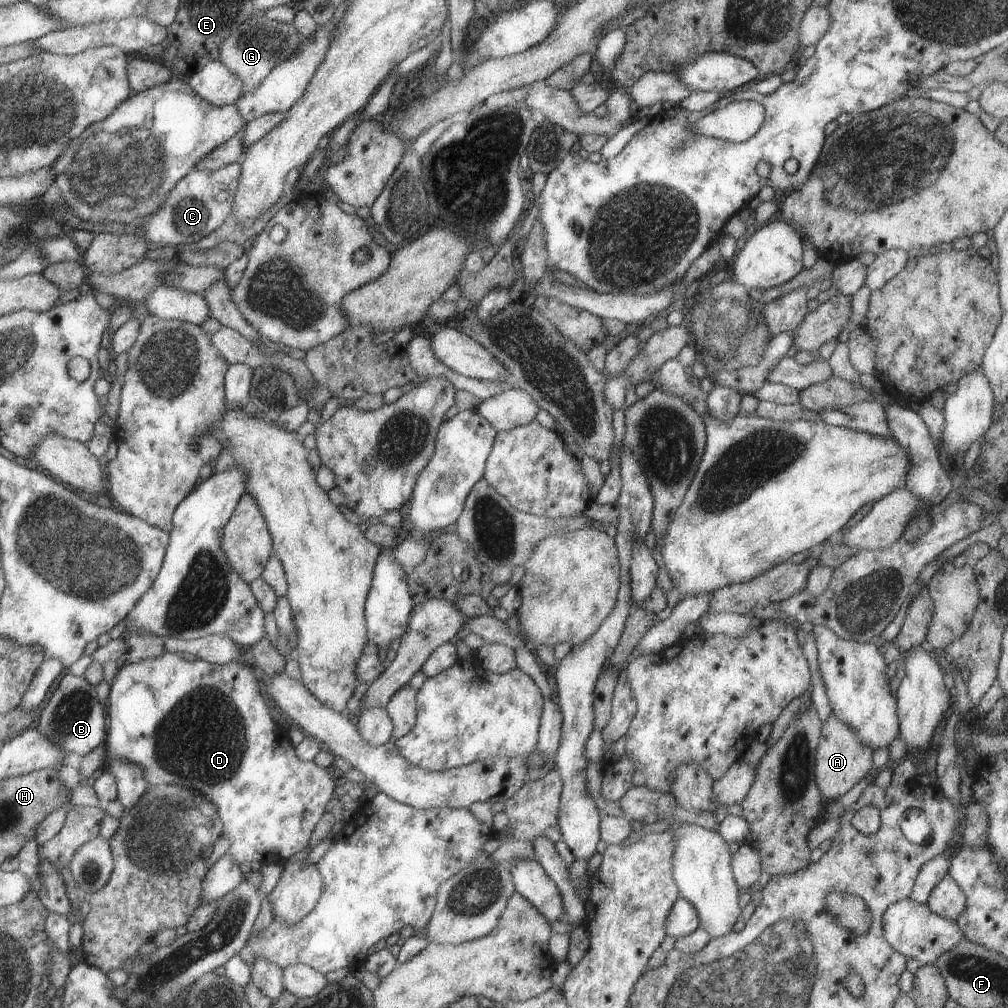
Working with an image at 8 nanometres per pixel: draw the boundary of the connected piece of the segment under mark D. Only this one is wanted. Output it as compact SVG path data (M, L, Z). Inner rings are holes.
M163 652L161 656L147 658L147 660L137 660L137 662L121 662L118 671L115 673L113 682L110 684L107 695L106 706L106 754L104 761L125 760L141 768L147 787L157 784L177 785L189 788L195 792L201 792L213 806L217 806L217 816L219 816L222 827L221 836L229 838L229 848L227 854L235 864L249 864L250 862L285 862L291 858L296 858L306 852L307 842L314 830L315 824L326 812L325 805L331 798L331 792L336 787L337 782L327 774L325 769L315 765L313 761L305 761L297 758L293 746L291 746L287 729L281 723L273 722L269 715L270 709L261 697L261 687L259 681L253 674L253 667L240 659L228 662L227 664L211 664L205 660L196 659L194 662L183 660L179 653Z

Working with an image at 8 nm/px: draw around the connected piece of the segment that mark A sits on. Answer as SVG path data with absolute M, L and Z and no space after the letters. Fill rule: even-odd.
M833 713L827 716L827 720L821 723L819 742L814 756L814 775L817 790L824 801L834 801L841 798L847 790L853 788L859 780L865 778L872 770L872 752L865 748L855 736L855 732L841 720L837 720Z

